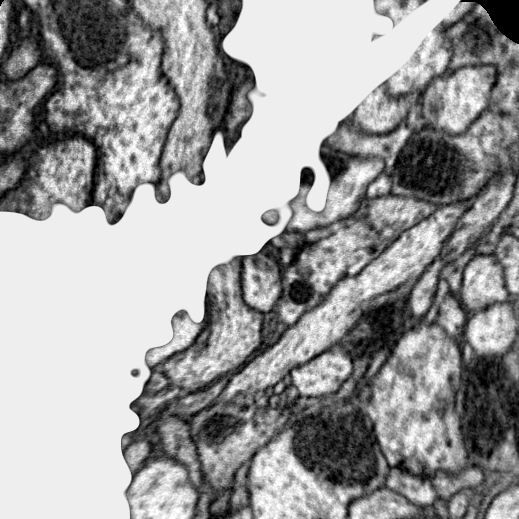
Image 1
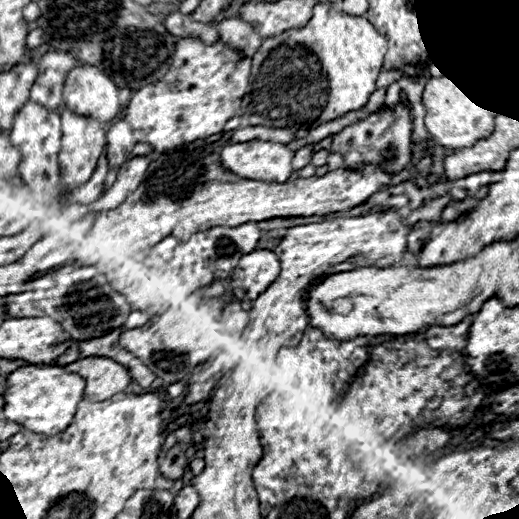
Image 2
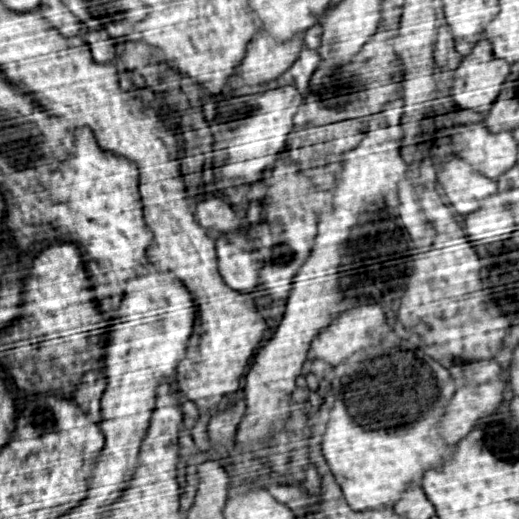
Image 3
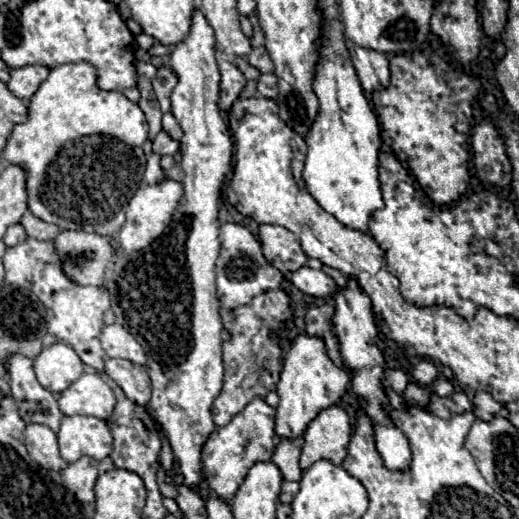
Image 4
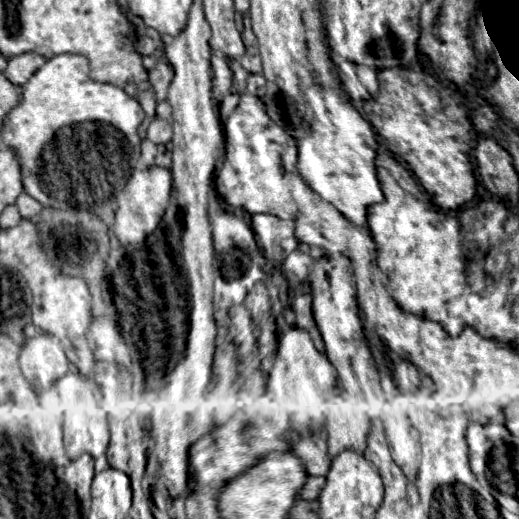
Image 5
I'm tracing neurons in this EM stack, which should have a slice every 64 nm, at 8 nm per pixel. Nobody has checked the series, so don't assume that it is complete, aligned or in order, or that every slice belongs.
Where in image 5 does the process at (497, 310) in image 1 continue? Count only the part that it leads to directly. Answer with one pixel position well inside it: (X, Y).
(42, 359)

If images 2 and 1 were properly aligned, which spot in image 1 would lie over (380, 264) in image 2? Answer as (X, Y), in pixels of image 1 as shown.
(177, 355)

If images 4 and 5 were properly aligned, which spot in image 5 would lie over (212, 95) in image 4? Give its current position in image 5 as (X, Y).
(206, 90)

